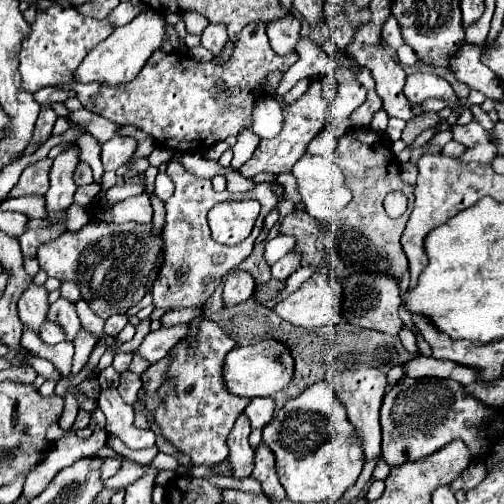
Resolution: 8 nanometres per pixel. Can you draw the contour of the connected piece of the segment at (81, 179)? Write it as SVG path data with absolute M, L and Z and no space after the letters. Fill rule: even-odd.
M77 163L75 167L75 185L81 187L81 185L89 185L93 183L93 171L87 163Z

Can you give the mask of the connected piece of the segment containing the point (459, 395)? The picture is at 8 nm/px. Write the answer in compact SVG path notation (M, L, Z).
M403 377L387 391L381 407L383 459L387 465L397 467L439 451L439 447L447 445L451 439L463 439L467 447L471 447L473 459L479 459L483 451L487 451L487 437L493 433L501 415L503 411L493 413L491 409L485 409L481 401L465 395L463 385L451 379L439 381Z

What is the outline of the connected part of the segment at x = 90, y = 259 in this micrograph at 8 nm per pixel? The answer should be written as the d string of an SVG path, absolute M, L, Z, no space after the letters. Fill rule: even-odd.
M91 221L91 223L87 223L79 233L65 231L59 239L55 239L55 243L47 243L47 247L39 247L39 251L37 251L37 261L39 261L39 265L41 265L51 277L57 277L57 279L61 279L61 281L63 281L63 279L77 279L77 283L81 285L81 297L87 301L87 305L93 309L93 313L95 313L97 317L101 317L101 319L109 319L109 317L115 315L115 313L127 313L133 305L137 305L137 303L147 295L147 291L143 291L143 287L147 287L145 269L147 269L147 275L151 275L151 271L159 271L157 267L163 263L163 251L165 251L165 241L163 241L161 235L153 235L153 225L151 225L151 223L147 223L147 225L139 225L139 223L123 223L123 225L117 225L117 223ZM115 275L125 275L125 277L123 277L121 283L119 283L119 281L115 281Z

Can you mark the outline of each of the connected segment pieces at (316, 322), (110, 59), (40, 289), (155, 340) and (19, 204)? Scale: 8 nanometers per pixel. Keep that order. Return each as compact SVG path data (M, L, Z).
M315 271L293 295L289 295L287 299L283 299L275 305L275 313L279 319L283 319L295 327L305 327L305 329L337 325L343 321L341 311L339 311L341 299L343 299L343 289L339 287L339 283L331 275L327 275L327 271Z
M155 11L141 13L131 23L117 27L111 37L107 37L99 47L91 51L91 55L87 55L87 59L83 59L83 63L75 71L75 81L77 83L99 83L107 87L117 87L117 85L133 81L137 73L143 69L145 61L161 47L165 39L165 27L167 23L163 15Z
M29 281L27 289L21 293L19 301L17 301L17 309L19 309L19 319L21 323L29 325L35 333L39 331L39 325L47 319L47 289L45 285L35 285L33 281Z
M189 323L187 325L173 325L173 327L161 327L159 331L151 331L141 347L135 351L141 357L145 357L149 363L157 363L159 359L163 359L171 347L175 347L175 343L187 339L189 335Z
M25 195L25 197L7 197L1 201L1 211L19 211L33 219L43 219L45 201L43 195Z

